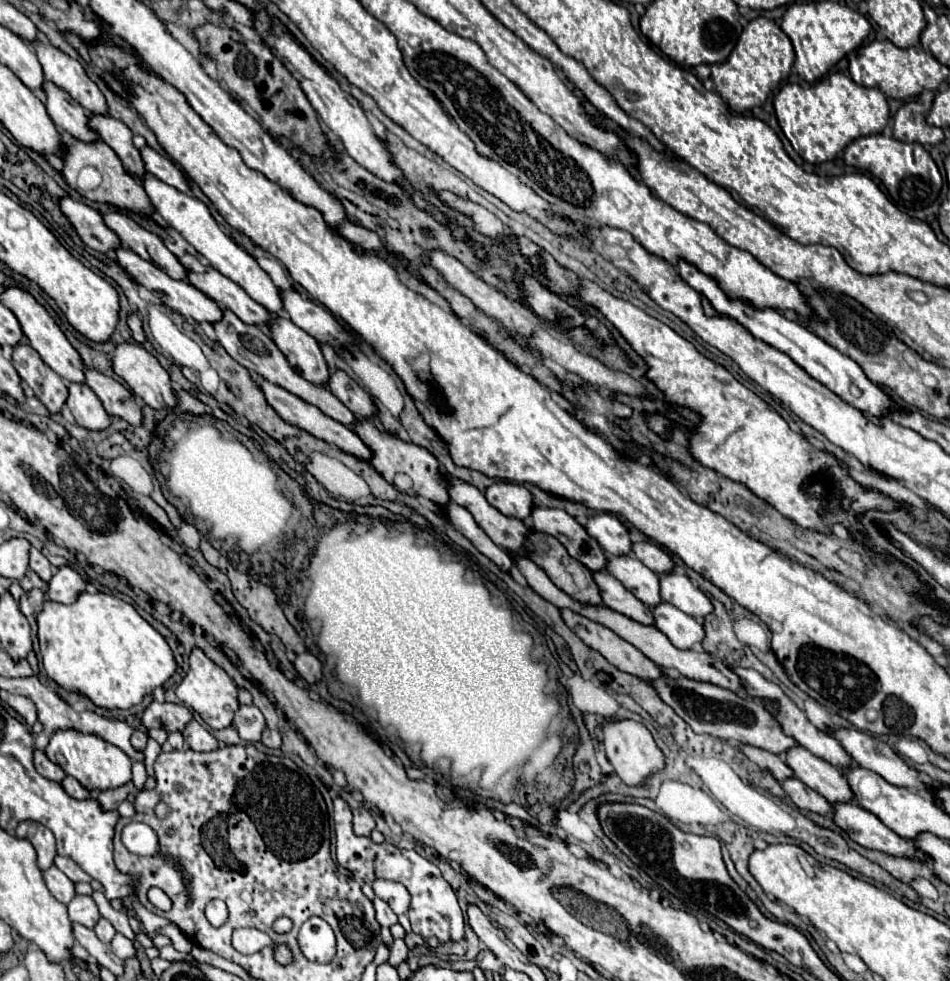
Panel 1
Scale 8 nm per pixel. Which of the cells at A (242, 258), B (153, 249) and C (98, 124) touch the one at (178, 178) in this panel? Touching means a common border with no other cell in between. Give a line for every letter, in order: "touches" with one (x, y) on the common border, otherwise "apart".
A: touches (166, 183)
B: apart
C: touches (141, 161)

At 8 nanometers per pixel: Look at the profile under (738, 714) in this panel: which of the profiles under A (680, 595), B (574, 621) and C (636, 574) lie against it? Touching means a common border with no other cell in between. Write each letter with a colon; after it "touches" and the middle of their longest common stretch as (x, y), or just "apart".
A: apart
B: touches (656, 678)
C: apart

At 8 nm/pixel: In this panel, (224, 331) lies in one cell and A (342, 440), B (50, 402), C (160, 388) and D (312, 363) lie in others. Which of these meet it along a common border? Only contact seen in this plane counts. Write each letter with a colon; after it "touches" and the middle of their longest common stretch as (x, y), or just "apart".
A: touches (304, 400)
B: apart
C: apart
D: touches (290, 364)

